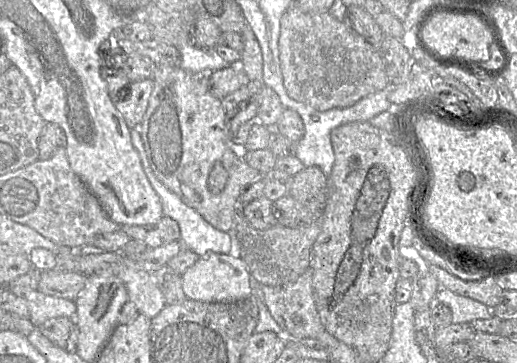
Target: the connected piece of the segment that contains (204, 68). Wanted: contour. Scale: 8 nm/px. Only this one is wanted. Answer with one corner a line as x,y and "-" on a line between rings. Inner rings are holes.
192,44
177,49
181,55
179,67
194,75
204,75
229,66
214,49
200,49

